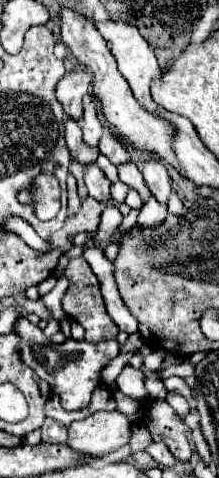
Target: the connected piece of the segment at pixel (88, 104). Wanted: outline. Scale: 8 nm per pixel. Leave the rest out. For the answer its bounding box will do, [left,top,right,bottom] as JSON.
[78,96,102,146]

